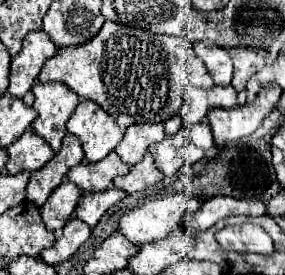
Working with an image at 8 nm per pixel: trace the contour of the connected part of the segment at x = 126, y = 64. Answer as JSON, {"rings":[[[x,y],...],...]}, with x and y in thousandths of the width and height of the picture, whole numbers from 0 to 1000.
{"rings":[[[372,76],[316,156],[204,178],[189,215],[154,229],[133,295],[225,302],[281,360],[323,360],[407,433],[428,476],[477,447],[575,447],[618,418],[639,389],[639,345],[667,309],[702,324],[751,316],[709,215],[688,207],[674,164],[646,156],[646,142],[435,98],[393,76]]]}

